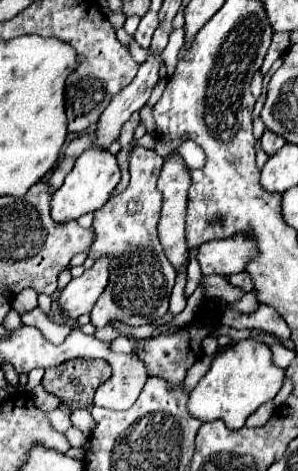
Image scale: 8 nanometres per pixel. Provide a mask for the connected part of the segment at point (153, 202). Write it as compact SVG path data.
M136 145L130 153L128 187L122 193L112 195L110 201L94 213L92 229L96 231L96 241L90 247L90 257L110 259L108 285L90 311L90 323L96 327L104 327L114 319L126 325L148 325L150 321L166 315L169 309L176 271L164 255L156 231L162 207L162 193L156 189L156 179L162 165L162 157Z

